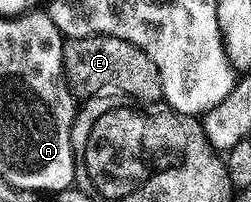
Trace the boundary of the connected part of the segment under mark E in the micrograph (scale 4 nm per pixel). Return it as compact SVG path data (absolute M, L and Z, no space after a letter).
M89 35L79 39L66 39L62 48L66 82L70 84L70 90L75 96L89 97L119 91L122 95L131 95L131 100L143 105L157 103L162 99L160 73L156 65L152 65L148 53L136 49L136 45L120 41L120 37Z

